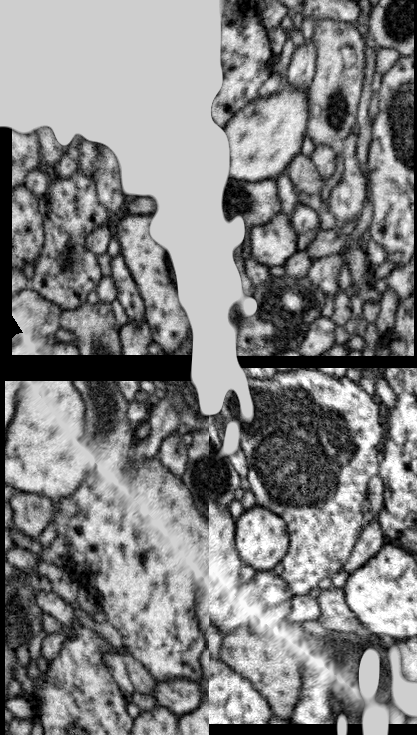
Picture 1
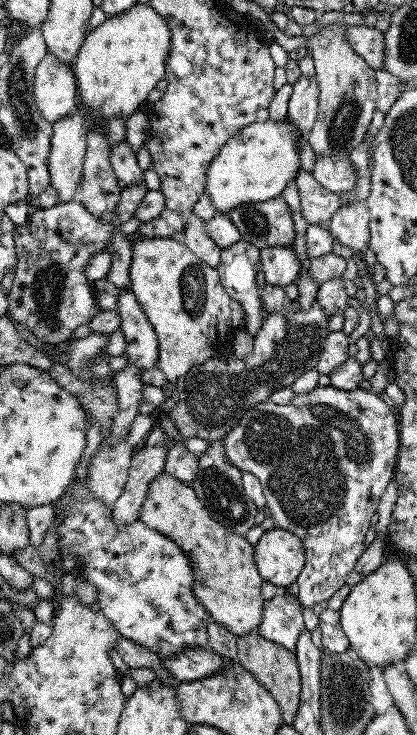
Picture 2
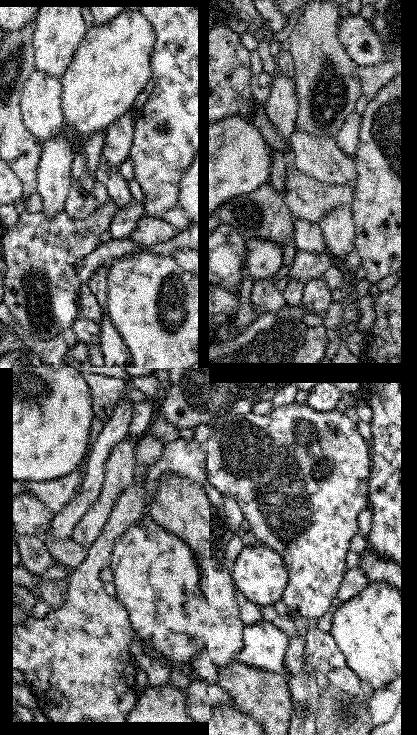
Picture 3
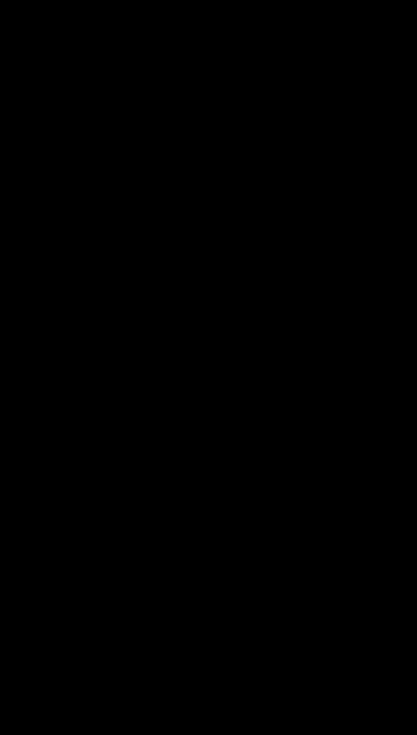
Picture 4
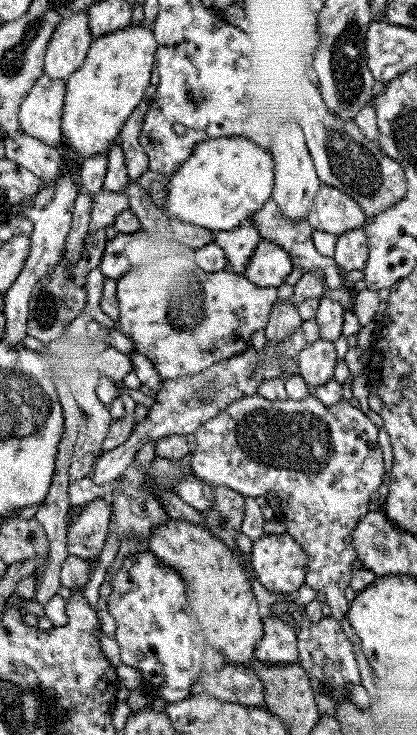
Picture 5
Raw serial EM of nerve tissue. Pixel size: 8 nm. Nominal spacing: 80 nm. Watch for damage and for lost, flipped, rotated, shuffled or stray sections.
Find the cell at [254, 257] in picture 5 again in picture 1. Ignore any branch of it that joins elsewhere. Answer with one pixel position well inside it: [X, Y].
[271, 245]

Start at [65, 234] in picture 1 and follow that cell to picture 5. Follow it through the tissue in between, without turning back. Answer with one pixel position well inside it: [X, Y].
[56, 300]

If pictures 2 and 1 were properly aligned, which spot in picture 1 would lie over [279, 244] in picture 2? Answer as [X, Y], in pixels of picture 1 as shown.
[269, 227]

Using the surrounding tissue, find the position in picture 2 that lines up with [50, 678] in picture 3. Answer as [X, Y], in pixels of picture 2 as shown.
[39, 708]

